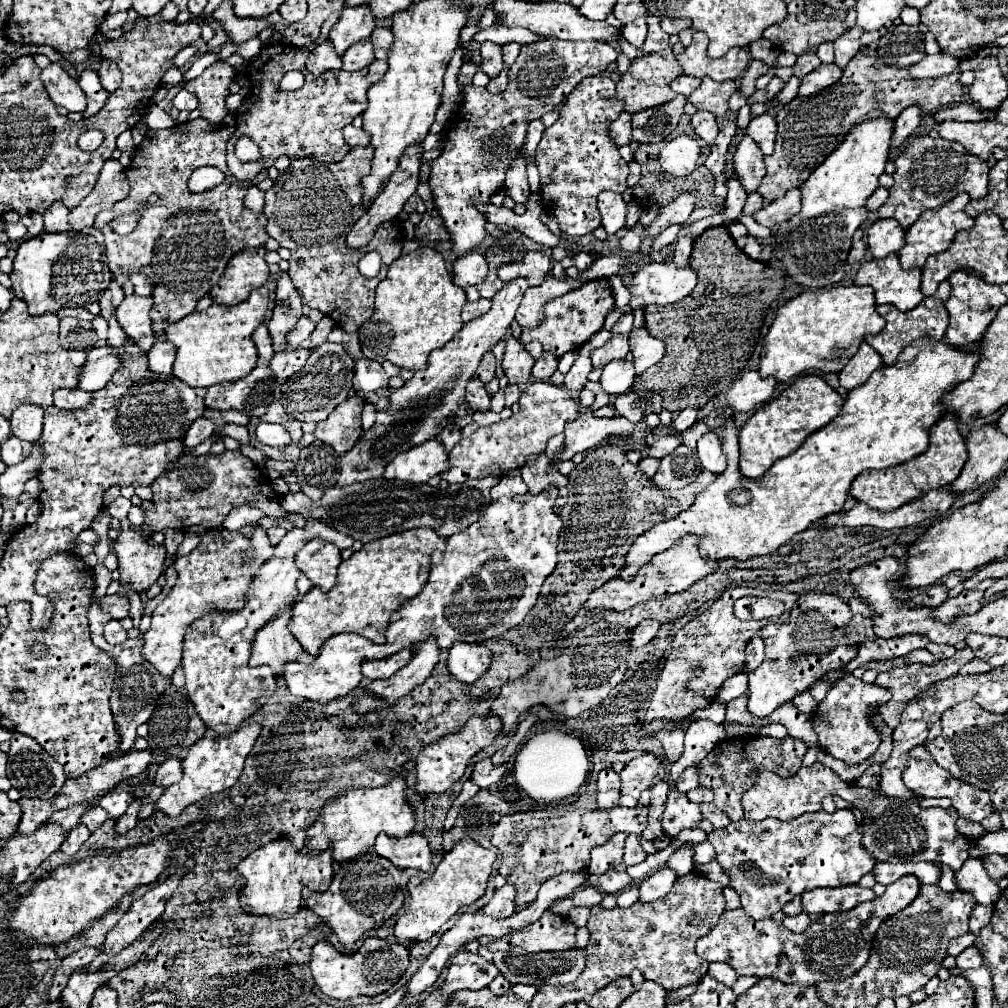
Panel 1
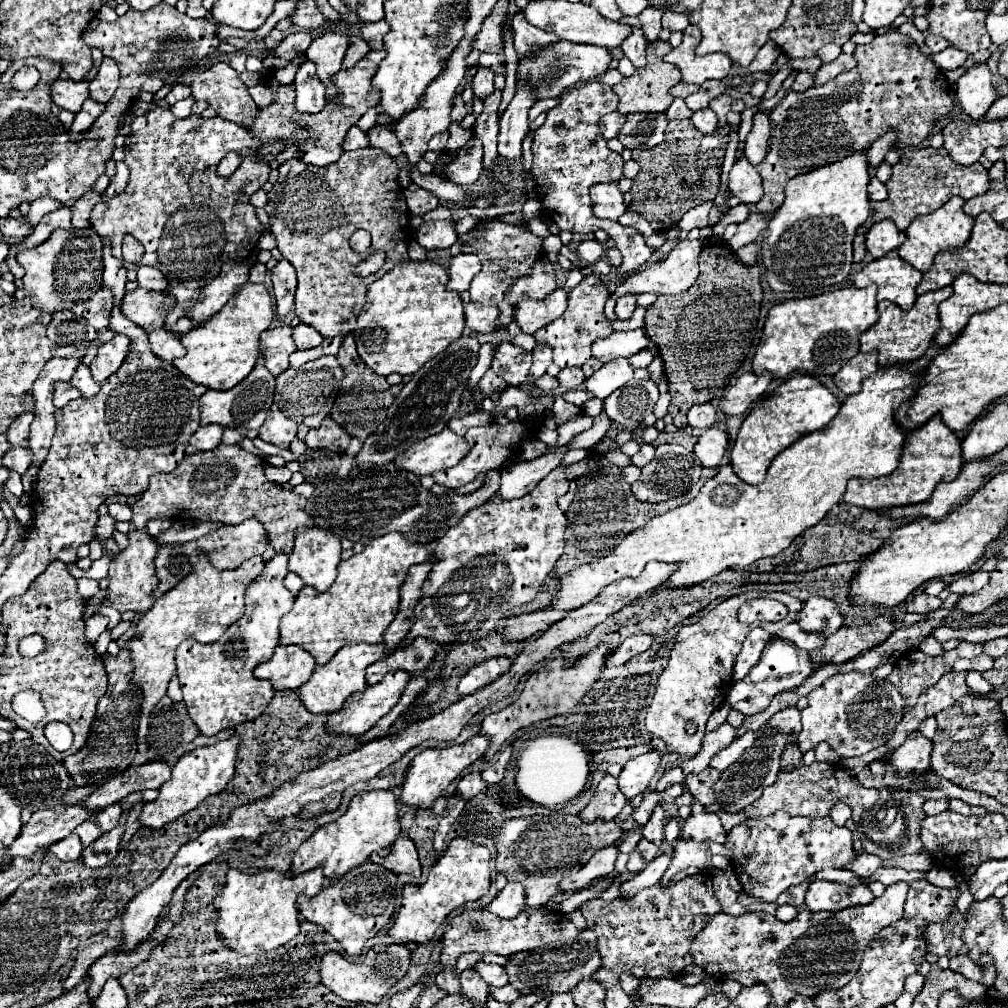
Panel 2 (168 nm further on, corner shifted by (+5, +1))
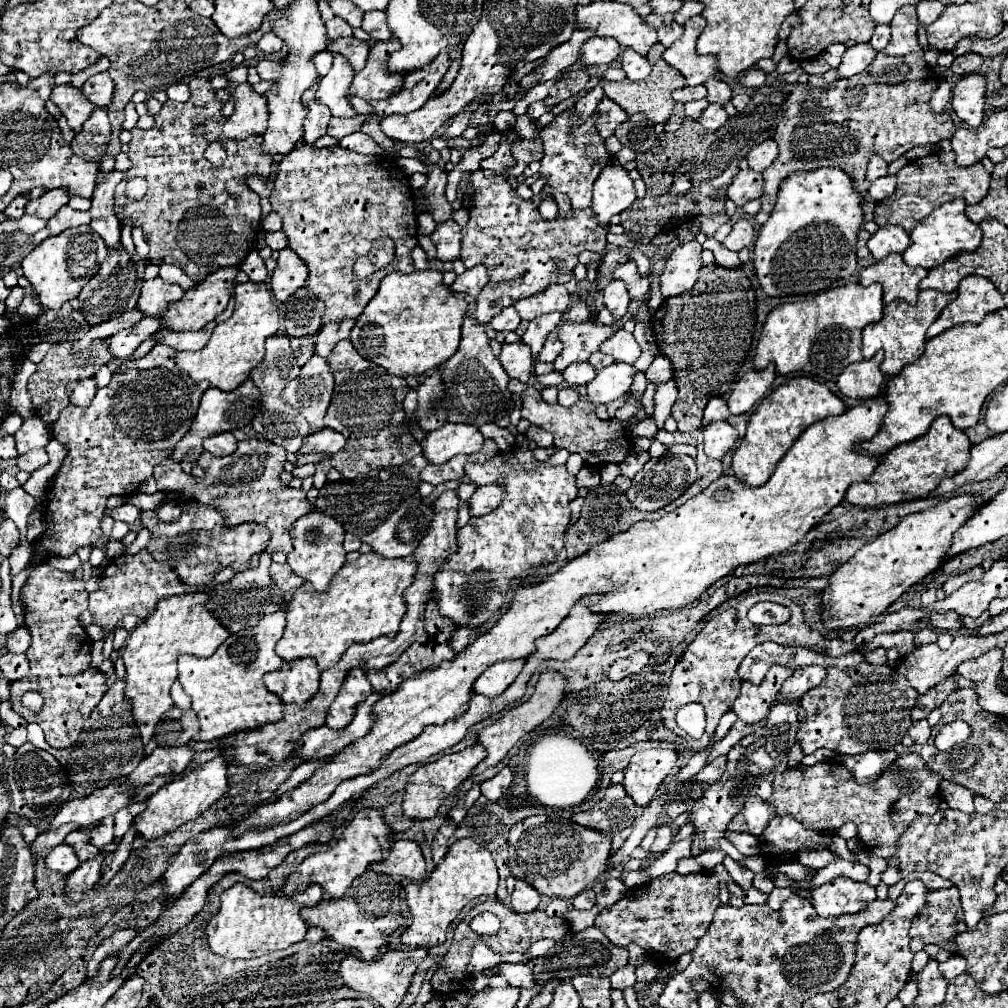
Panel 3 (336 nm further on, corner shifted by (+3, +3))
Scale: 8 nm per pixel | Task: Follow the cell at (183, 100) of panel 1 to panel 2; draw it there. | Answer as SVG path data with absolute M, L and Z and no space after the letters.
M175 85L175 87L171 87L171 91L167 93L165 101L167 101L169 105L175 105L177 101L181 101L181 99L185 99L185 97L189 97L189 95L191 95L191 87L187 87L187 85Z

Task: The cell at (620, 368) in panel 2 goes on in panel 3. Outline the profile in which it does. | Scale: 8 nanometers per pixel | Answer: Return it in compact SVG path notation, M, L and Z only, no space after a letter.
M613 363L605 369L601 369L597 373L597 377L593 381L587 383L587 397L595 403L595 405L607 405L613 399L623 397L635 377L637 369L629 363Z

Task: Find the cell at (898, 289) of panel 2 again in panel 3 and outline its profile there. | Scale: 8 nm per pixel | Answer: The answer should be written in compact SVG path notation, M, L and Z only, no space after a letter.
M891 253L887 259L877 261L861 271L859 283L871 285L881 283L883 285L883 303L891 303L893 299L903 299L911 305L917 303L917 285L927 275L927 269L923 267L909 267L905 265L903 257L899 253Z

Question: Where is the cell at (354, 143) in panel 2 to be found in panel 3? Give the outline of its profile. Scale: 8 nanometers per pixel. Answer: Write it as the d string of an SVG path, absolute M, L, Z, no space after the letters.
M361 131L343 137L343 139L339 141L339 145L341 145L343 149L351 149L351 151L363 153L363 155L383 155L383 153L385 153L383 147L379 147L369 135L365 135L365 133L361 133Z

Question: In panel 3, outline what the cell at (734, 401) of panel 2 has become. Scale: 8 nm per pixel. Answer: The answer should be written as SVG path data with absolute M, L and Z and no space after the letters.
M769 365L763 371L749 371L743 375L743 379L737 381L729 395L729 411L733 415L739 413L747 413L753 409L753 405L757 405L771 389L773 379L775 379L775 367Z

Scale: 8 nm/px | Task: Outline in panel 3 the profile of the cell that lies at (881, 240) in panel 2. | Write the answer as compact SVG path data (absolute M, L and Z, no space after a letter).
M887 225L887 227L879 227L871 235L867 245L871 255L879 261L879 259L885 259L889 253L903 253L911 245L911 237L901 227Z

